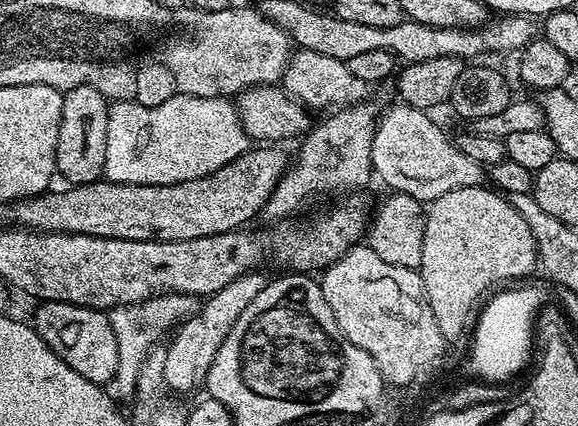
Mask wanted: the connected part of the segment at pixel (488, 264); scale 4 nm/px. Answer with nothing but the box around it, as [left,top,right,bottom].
[420,185,538,347]

